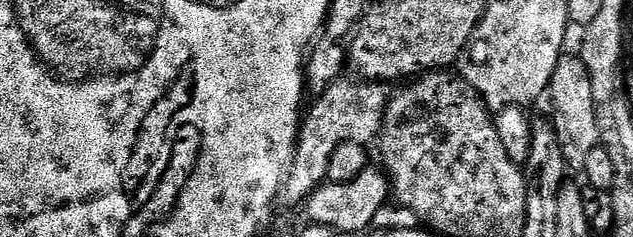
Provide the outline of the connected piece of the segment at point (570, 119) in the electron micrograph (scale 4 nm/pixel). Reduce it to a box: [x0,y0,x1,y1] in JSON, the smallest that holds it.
[547,55,600,172]

